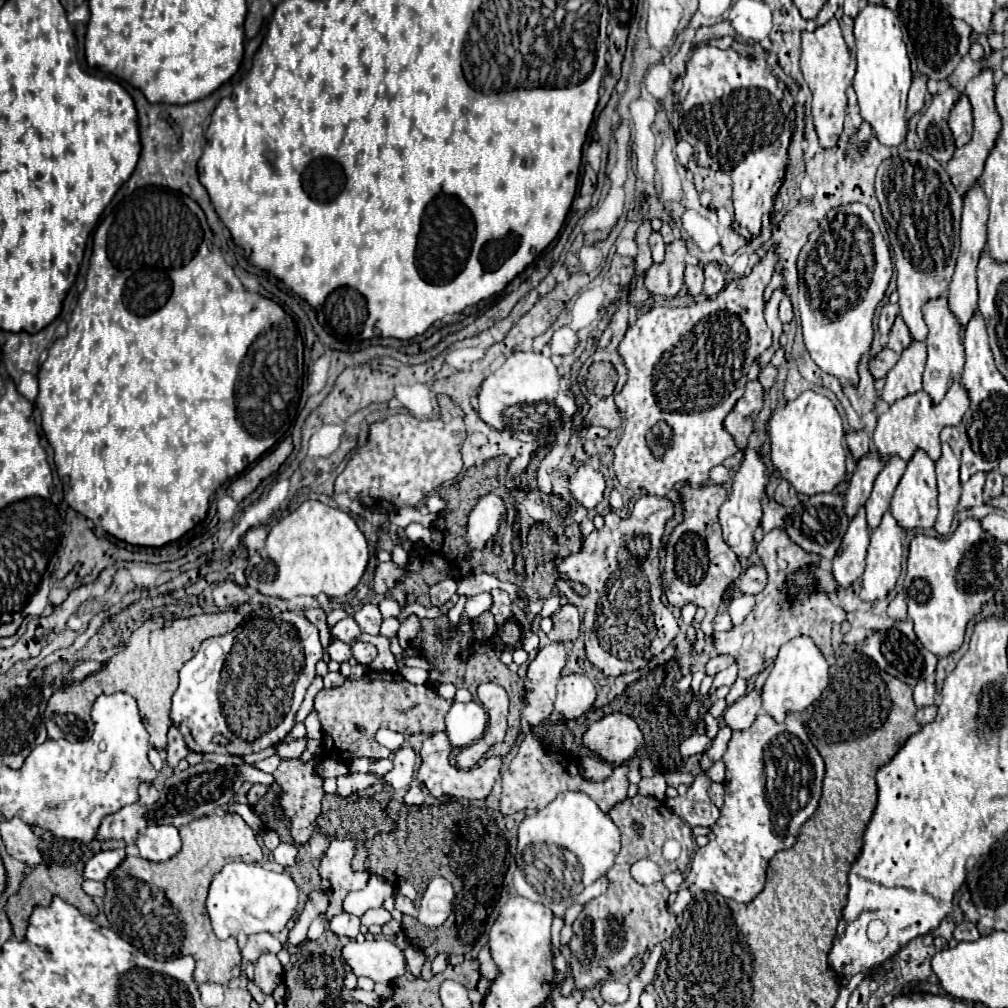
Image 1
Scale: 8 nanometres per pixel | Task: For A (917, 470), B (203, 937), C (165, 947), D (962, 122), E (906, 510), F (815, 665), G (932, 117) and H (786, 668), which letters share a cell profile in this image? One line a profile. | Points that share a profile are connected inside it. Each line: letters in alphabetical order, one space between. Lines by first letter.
A E
B C
D
F H
G

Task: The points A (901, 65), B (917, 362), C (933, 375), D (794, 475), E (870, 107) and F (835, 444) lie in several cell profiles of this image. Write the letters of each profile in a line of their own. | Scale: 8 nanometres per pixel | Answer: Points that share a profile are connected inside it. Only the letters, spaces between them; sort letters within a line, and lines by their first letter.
A E
B
C
D F

